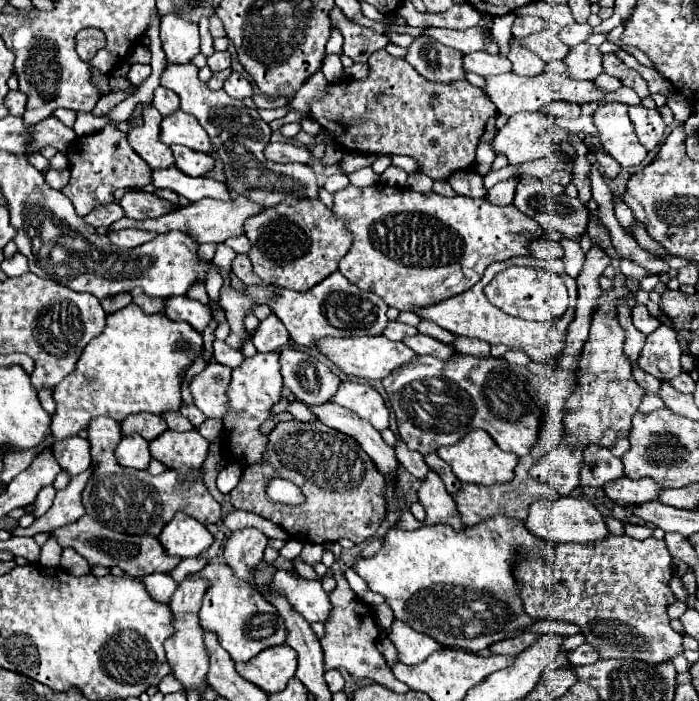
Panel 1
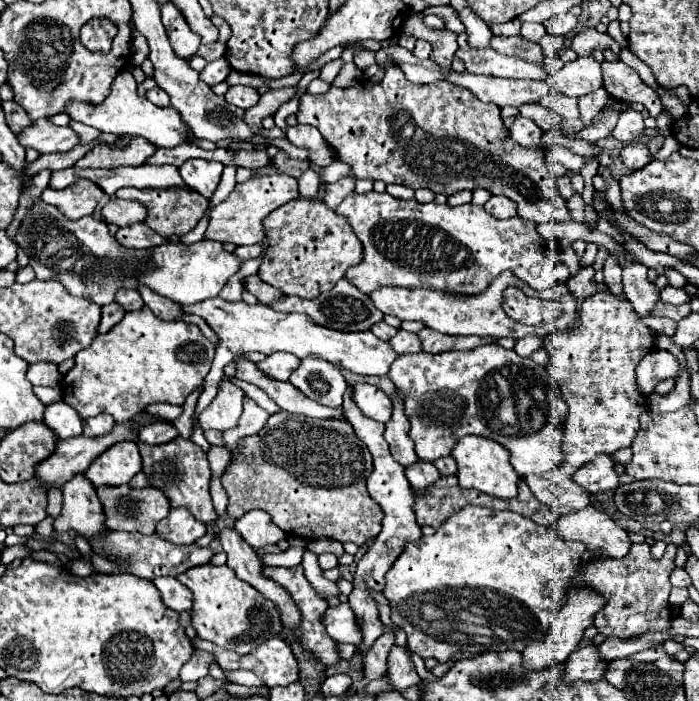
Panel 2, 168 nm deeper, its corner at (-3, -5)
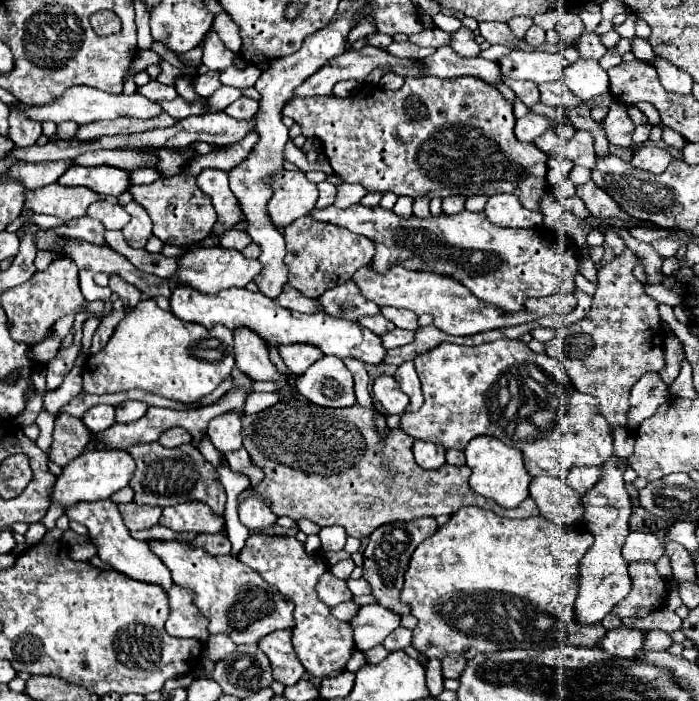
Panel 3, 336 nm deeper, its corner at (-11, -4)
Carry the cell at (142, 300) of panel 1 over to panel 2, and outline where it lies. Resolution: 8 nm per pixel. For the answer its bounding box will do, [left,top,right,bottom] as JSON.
[115,288,143,312]

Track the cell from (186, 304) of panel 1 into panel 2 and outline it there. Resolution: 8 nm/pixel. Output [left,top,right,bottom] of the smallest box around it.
[137,286,183,320]

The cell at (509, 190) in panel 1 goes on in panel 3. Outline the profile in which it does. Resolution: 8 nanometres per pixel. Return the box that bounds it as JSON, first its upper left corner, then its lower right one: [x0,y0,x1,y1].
[483,193,543,229]

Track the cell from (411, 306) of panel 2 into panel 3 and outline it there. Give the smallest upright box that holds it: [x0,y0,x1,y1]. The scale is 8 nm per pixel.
[353,265,575,335]

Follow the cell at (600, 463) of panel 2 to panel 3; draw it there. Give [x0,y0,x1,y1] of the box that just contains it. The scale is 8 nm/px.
[567,467,601,493]

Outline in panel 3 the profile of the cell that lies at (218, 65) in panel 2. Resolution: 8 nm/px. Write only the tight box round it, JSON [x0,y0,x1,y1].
[193,71,221,97]

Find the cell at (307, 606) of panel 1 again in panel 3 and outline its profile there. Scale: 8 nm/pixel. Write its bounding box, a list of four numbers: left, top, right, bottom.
[349,605,399,651]

